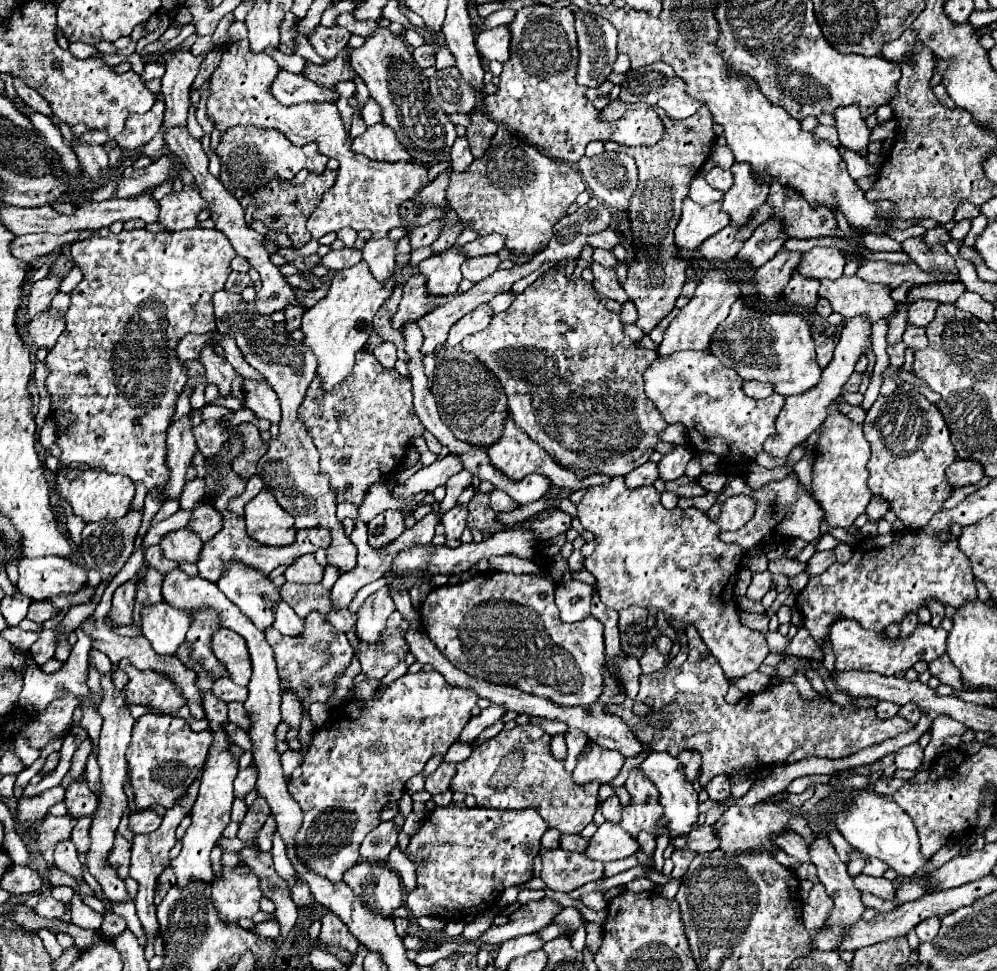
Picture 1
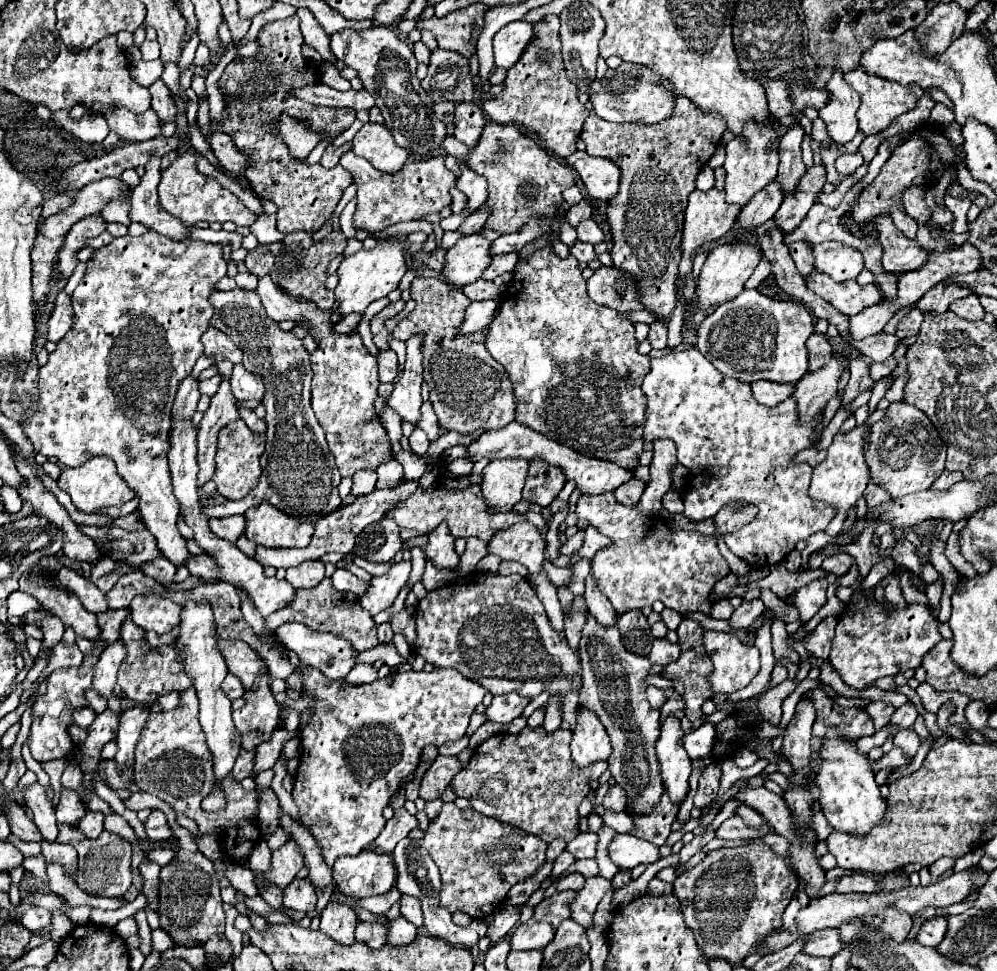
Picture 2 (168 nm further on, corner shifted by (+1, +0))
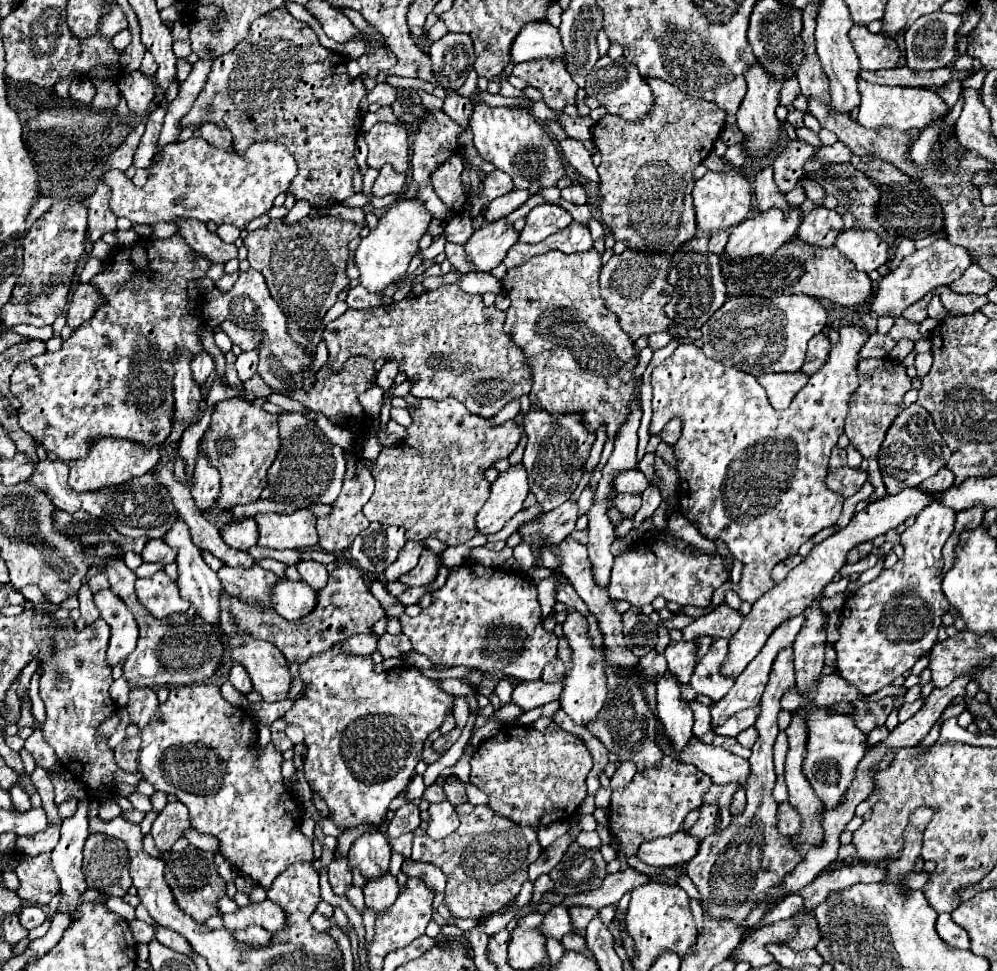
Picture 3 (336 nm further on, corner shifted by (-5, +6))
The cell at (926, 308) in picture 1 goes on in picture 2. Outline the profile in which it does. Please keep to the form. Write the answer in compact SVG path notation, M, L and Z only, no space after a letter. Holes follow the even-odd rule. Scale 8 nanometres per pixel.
M936 284L934 288L930 288L930 292L926 292L926 296L922 296L922 300L918 300L916 308L922 310L924 314L942 314L948 310L948 306L958 300L968 296L970 290L956 286L956 284Z

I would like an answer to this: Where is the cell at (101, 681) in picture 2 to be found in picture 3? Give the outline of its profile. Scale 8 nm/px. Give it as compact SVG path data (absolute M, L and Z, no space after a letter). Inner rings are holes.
M102 590L94 596L96 606L102 618L110 626L110 646L108 646L108 662L114 666L116 662L128 658L138 642L138 626L132 612L126 608L120 596L112 590Z

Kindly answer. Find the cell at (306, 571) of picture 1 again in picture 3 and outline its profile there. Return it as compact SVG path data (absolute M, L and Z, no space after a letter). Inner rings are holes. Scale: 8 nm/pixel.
M308 560L308 562L300 562L298 564L298 572L302 576L302 580L306 584L310 584L314 590L322 590L328 582L328 570L324 564Z

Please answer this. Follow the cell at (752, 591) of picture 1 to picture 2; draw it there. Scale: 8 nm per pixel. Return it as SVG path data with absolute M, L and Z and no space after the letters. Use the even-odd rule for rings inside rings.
M760 598L750 600L750 602L742 602L740 608L736 608L734 614L730 616L730 624L732 624L732 628L746 628L754 620L758 620L764 610L766 610L766 606Z

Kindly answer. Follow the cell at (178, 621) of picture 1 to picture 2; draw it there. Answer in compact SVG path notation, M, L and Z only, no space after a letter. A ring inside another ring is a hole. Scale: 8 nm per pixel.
M146 594L136 596L130 602L130 610L136 626L140 626L146 632L156 632L158 636L162 636L180 624L182 606L162 600L156 594Z

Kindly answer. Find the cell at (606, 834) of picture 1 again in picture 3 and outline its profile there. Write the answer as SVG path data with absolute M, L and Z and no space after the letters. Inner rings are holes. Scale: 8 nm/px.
M676 832L666 838L644 842L644 846L640 846L638 850L638 858L654 868L668 868L690 862L696 856L698 846L700 846L698 838L686 832Z

